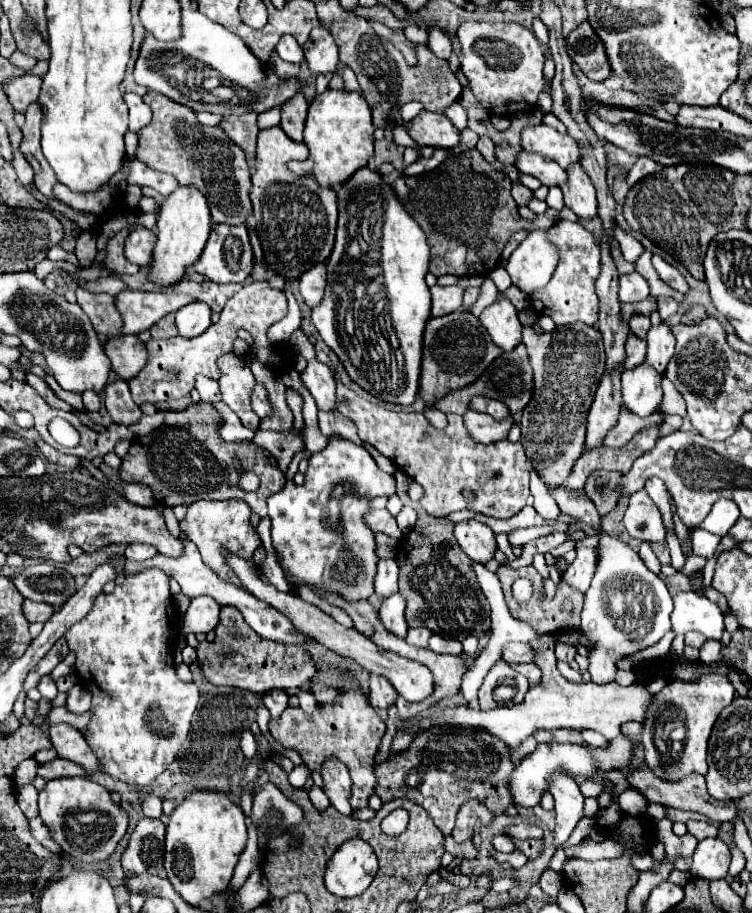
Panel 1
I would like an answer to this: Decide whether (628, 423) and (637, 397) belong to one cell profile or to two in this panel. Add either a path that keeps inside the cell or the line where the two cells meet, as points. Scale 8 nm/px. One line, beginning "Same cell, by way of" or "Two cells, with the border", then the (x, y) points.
Two cells, with the border (623, 406), (627, 407), (631, 412), (633, 412), (633, 414), (638, 414), (642, 417), (650, 416), (651, 414), (653, 414), (653, 412), (659, 410)

